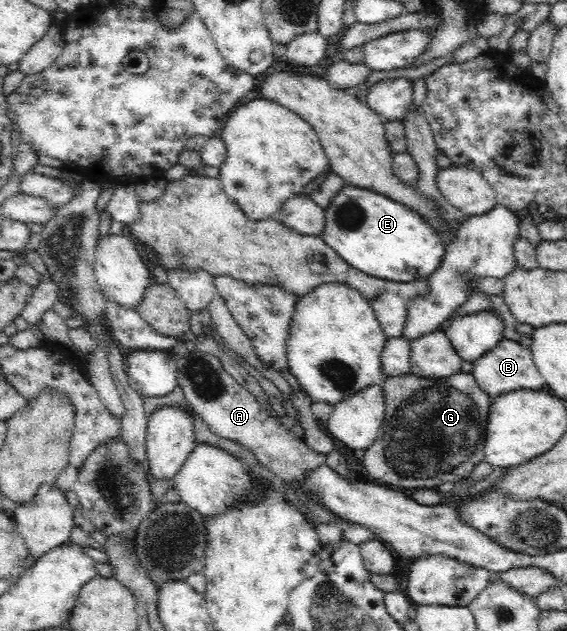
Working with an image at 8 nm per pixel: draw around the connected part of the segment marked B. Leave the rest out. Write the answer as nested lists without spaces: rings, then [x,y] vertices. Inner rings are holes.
[[[507,338],[501,339],[491,351],[487,351],[471,364],[470,373],[475,378],[478,387],[492,399],[510,390],[543,390],[545,388],[545,380],[533,363],[531,350]]]

